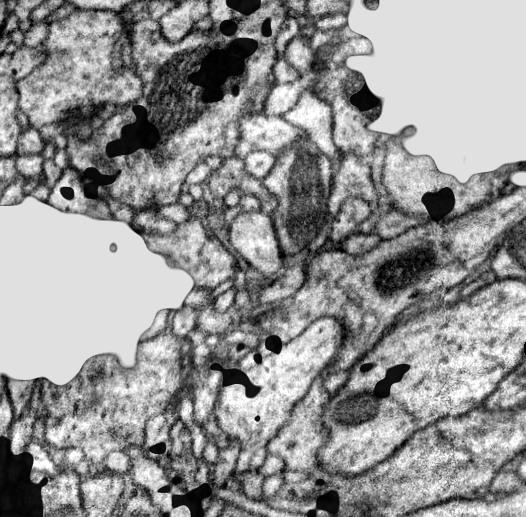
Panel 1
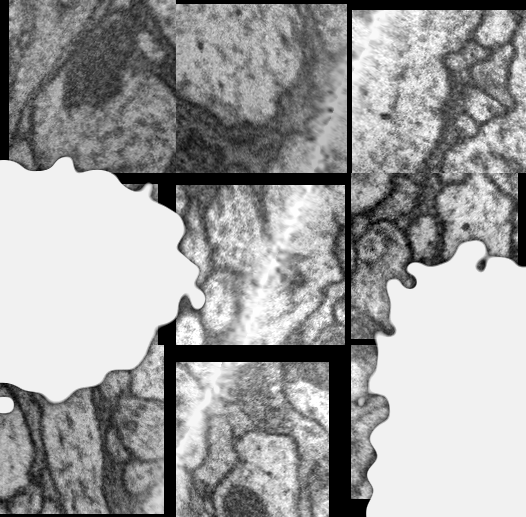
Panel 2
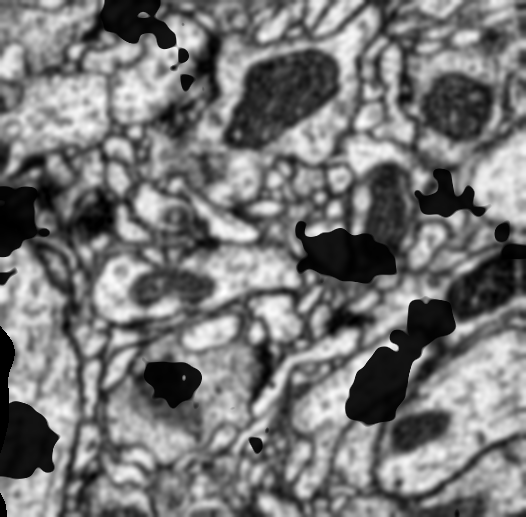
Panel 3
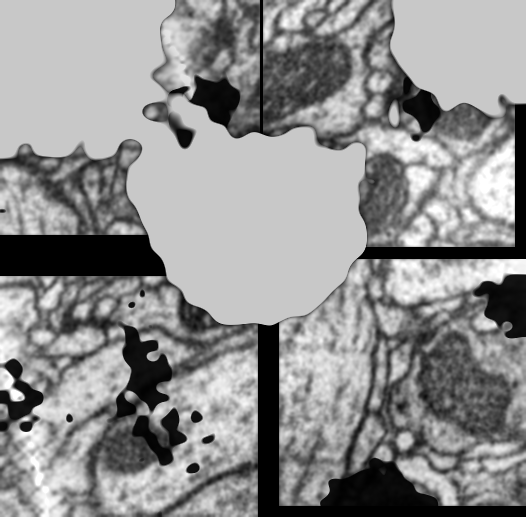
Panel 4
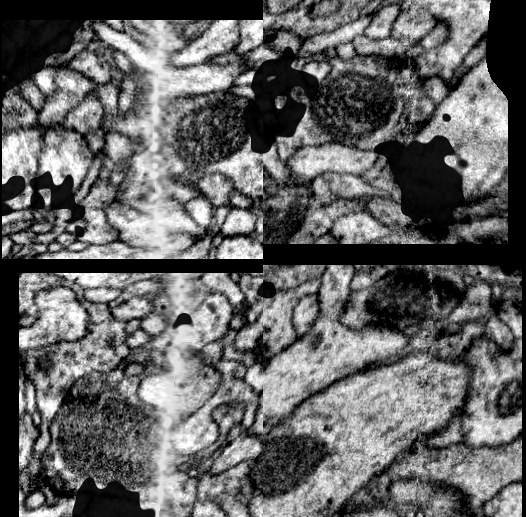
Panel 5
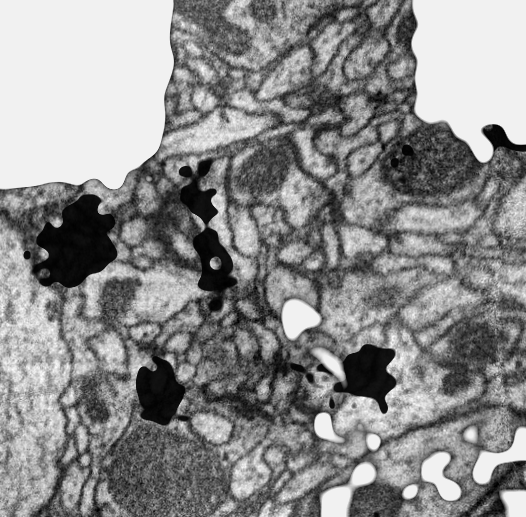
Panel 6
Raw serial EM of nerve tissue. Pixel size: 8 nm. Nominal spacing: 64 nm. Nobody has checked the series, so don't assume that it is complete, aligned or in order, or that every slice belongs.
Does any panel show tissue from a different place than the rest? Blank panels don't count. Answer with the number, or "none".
2

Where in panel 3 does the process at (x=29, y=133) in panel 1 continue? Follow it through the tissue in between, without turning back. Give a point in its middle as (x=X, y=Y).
(x=292, y=100)

